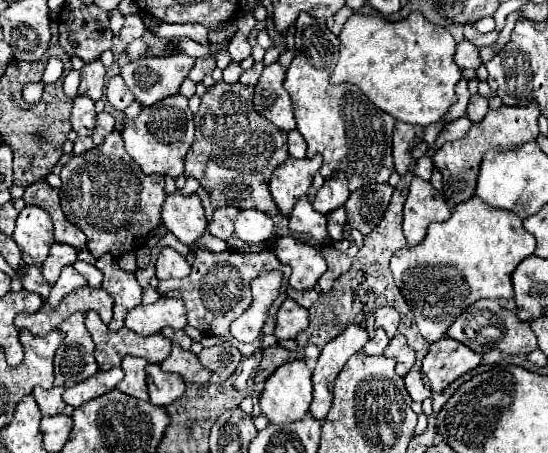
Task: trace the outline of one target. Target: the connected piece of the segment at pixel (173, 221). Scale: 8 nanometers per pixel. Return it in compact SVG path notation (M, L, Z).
M179 191L165 199L161 219L165 227L185 245L193 245L207 231L207 219L197 195L183 197Z

